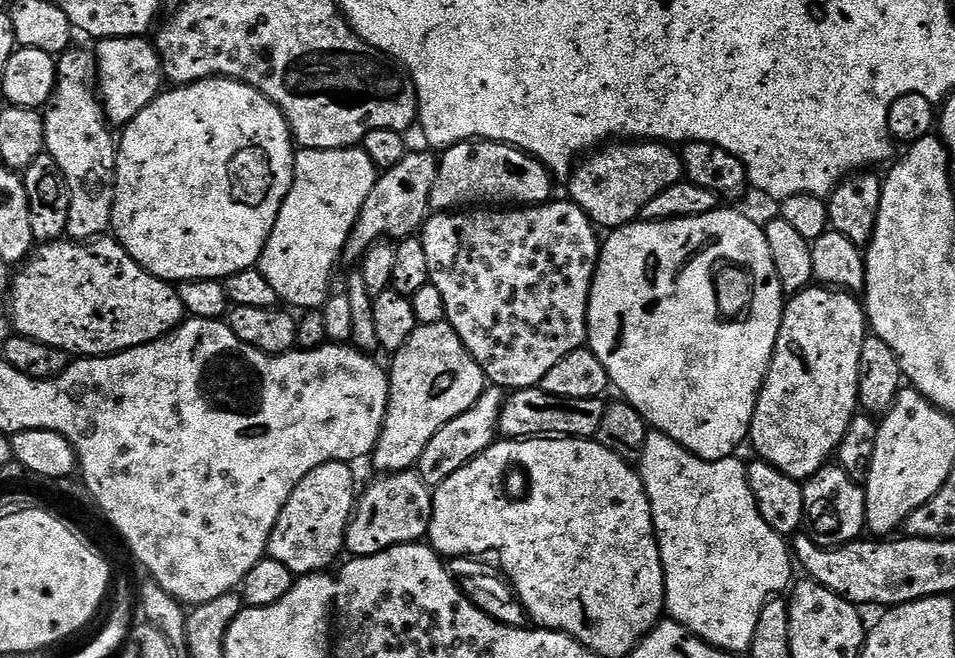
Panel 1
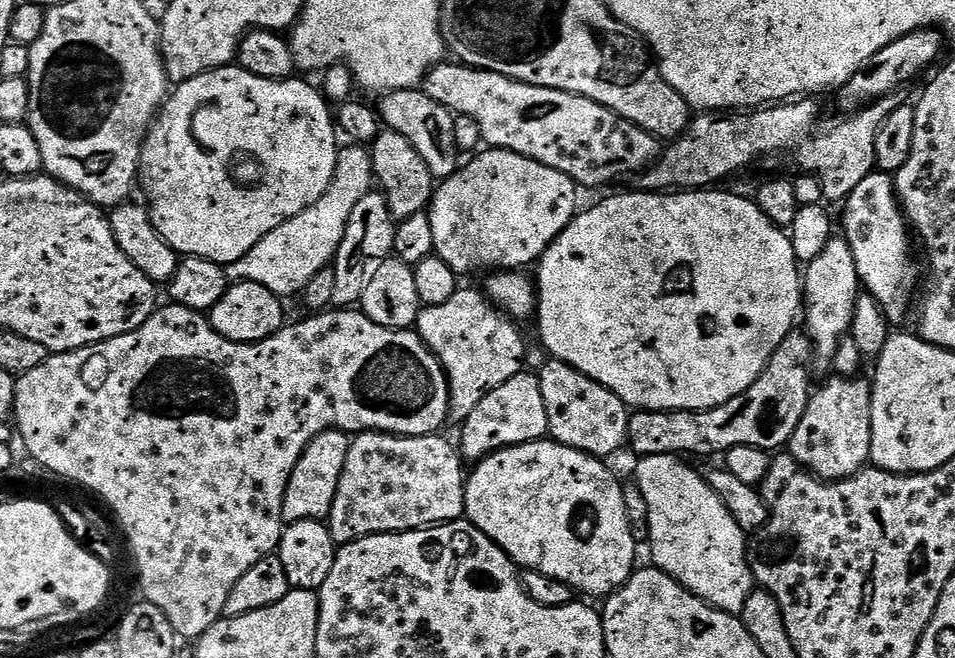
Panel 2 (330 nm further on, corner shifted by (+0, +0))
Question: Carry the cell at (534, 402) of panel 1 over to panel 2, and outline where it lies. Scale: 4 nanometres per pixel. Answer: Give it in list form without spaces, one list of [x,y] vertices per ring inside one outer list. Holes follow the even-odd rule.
[[[793,330],[768,360],[760,377],[730,402],[697,412],[633,411],[628,427],[627,447],[633,448],[637,457],[662,454],[679,458],[685,455],[683,452],[689,452],[692,456],[719,457],[734,446],[783,449],[794,430],[798,430],[798,422],[802,422],[802,416],[806,414],[808,402],[812,398],[812,364],[812,337],[807,331]]]

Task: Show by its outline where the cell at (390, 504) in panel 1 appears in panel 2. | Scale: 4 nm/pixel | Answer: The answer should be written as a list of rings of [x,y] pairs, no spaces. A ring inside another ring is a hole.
[[[362,432],[353,439],[338,482],[338,494],[334,494],[334,506],[326,521],[337,545],[387,532],[416,532],[420,528],[450,524],[464,516],[466,464],[457,445],[442,437],[440,434],[394,436],[390,432]]]

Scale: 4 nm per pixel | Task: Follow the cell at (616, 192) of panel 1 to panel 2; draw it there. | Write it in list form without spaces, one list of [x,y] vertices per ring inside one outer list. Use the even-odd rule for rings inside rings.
[[[441,62],[429,70],[428,75],[424,77],[422,90],[430,98],[434,98],[434,102],[446,106],[456,116],[474,118],[474,122],[478,122],[480,127],[483,143],[488,148],[505,148],[534,162],[542,162],[542,166],[550,166],[566,174],[585,189],[596,188],[599,184],[612,184],[623,176],[635,177],[645,168],[655,164],[662,155],[661,141],[651,133],[590,98],[582,98],[578,94],[562,90],[523,84],[510,79],[509,76],[481,68],[469,68],[459,62],[448,63]]]

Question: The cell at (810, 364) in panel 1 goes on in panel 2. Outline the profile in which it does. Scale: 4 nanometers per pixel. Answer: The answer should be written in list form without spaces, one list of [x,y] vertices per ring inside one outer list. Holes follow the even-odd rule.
[[[834,238],[828,243],[826,250],[822,250],[822,254],[818,254],[818,258],[814,258],[806,265],[806,271],[802,276],[802,304],[806,309],[806,316],[808,312],[806,331],[812,337],[812,350],[819,363],[821,360],[825,366],[831,365],[833,358],[836,357],[840,341],[851,333],[856,300],[861,295],[862,285],[858,274],[858,266],[854,260],[854,250],[848,245],[847,239]]]

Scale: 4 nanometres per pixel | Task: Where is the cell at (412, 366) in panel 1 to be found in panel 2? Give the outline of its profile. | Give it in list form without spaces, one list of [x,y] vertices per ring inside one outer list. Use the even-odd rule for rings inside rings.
[[[460,286],[446,302],[421,307],[414,328],[448,375],[453,421],[462,422],[474,414],[474,406],[486,394],[525,371],[524,336],[516,329],[519,328],[517,321],[505,316],[481,289],[479,292],[476,288]]]

